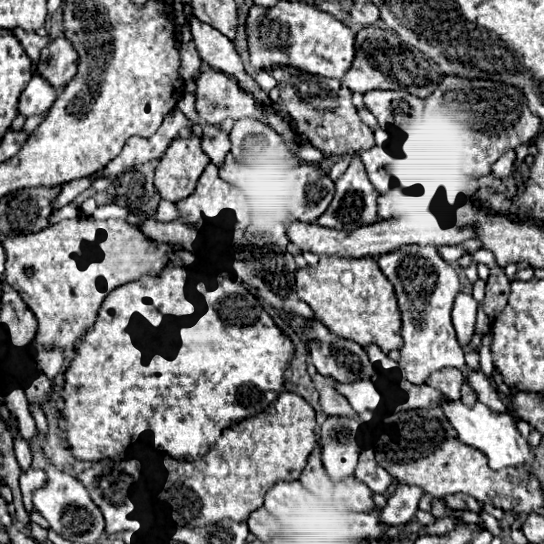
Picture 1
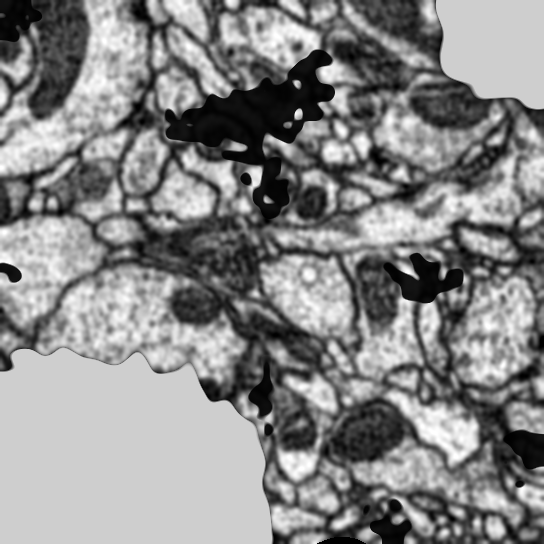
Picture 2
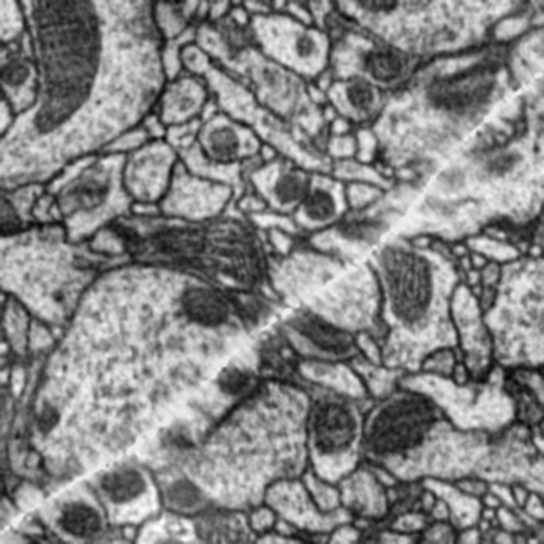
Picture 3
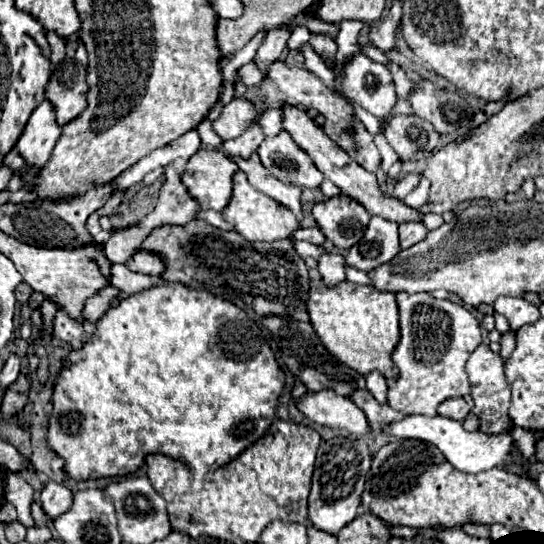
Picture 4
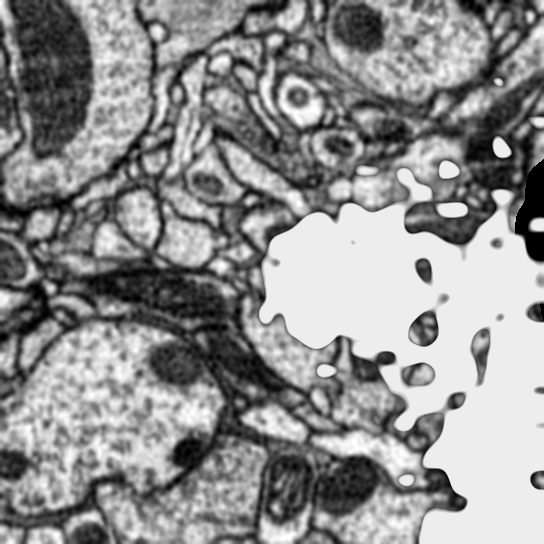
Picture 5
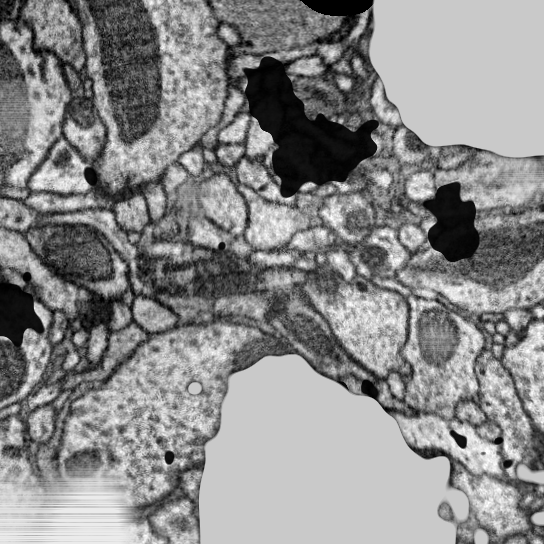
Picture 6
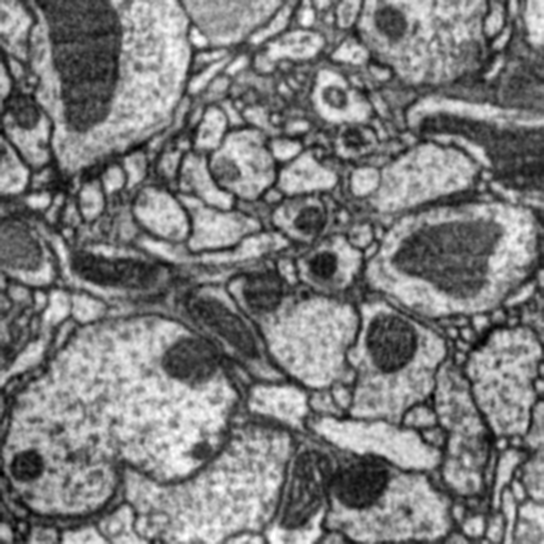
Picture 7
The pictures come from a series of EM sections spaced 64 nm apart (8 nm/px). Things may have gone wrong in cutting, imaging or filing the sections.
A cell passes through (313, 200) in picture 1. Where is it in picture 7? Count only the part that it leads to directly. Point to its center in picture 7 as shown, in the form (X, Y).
(301, 218)

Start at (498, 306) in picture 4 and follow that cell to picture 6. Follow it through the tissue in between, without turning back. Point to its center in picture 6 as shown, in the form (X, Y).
(519, 318)

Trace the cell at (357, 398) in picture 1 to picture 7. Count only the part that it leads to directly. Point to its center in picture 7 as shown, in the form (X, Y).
(288, 403)

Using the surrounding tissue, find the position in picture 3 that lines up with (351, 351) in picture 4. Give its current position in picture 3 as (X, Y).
(330, 311)

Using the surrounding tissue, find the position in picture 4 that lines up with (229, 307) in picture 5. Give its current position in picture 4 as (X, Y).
(294, 286)

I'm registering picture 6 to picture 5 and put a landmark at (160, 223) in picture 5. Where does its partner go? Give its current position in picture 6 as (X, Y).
(243, 208)

